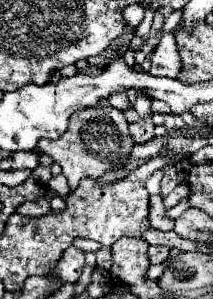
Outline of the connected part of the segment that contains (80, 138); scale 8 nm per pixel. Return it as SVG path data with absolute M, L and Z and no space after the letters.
M101 104L99 108L85 108L73 114L69 120L69 130L59 140L41 140L39 150L43 154L49 154L61 168L63 176L67 178L67 184L73 190L77 190L79 182L83 178L99 180L109 170L119 170L127 166L129 150L135 146L135 140L129 134L127 120L123 112L115 110L109 104Z

